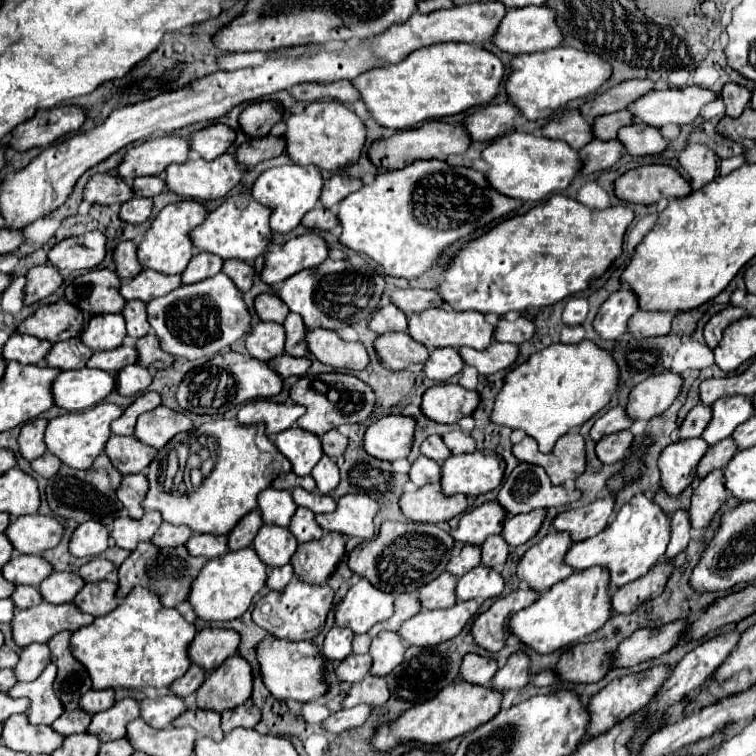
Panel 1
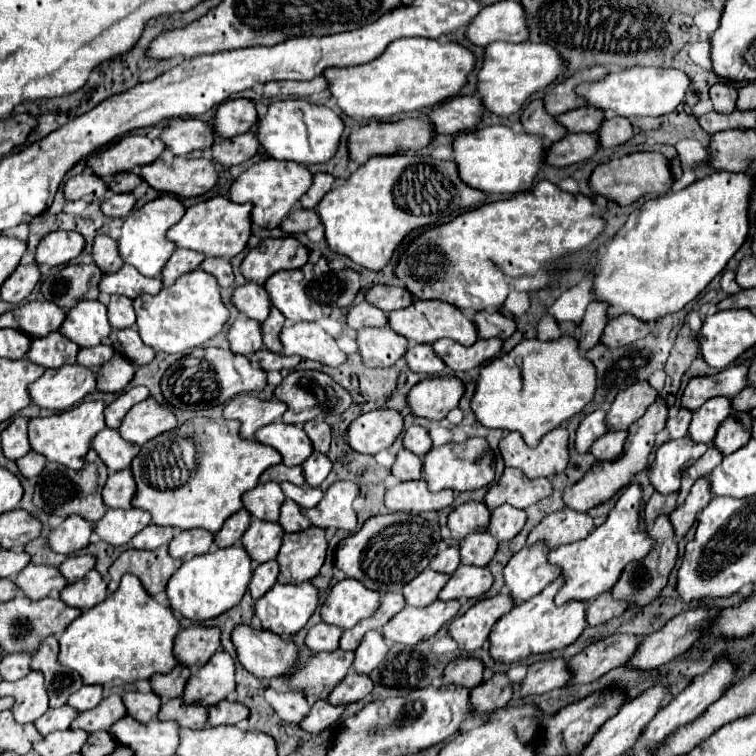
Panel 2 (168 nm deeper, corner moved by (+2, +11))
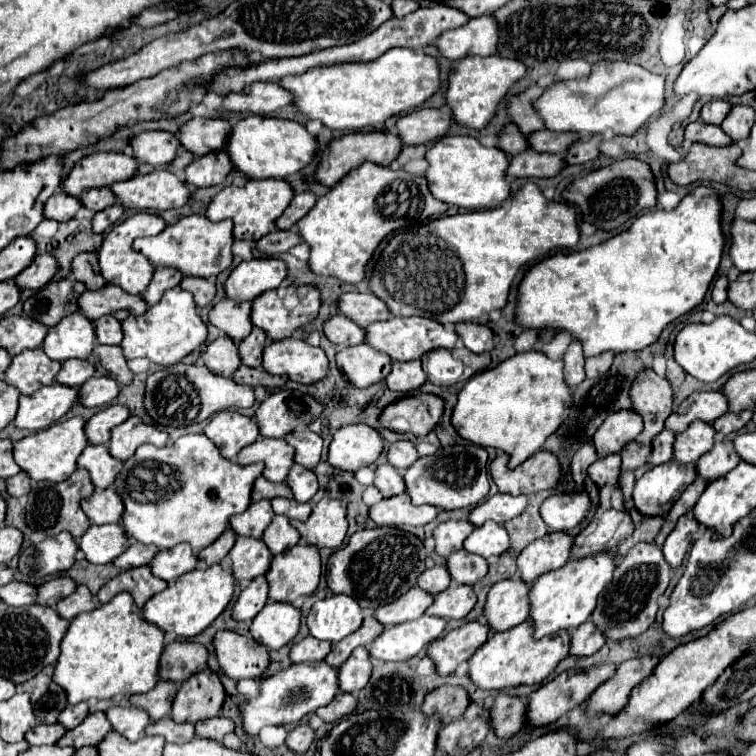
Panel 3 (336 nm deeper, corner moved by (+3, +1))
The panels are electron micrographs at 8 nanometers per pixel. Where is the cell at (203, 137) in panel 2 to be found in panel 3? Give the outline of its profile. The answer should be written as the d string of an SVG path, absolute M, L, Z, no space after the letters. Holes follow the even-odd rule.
M142 132L130 138L132 156L138 162L146 162L152 166L164 166L174 160L180 142L170 132Z

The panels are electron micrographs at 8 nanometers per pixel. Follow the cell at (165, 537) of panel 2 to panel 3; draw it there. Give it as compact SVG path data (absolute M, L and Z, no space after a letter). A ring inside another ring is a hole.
M132 542L128 546L128 550L114 560L114 566L118 566L120 570L130 570L130 568L146 566L146 564L152 562L156 552L158 552L156 546L144 546L140 542Z

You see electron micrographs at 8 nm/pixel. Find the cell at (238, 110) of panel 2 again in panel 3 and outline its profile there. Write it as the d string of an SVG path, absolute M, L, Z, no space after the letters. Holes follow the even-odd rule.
M192 118L180 126L178 138L184 150L192 152L194 156L204 156L214 150L222 150L226 138L230 134L230 124L222 118Z

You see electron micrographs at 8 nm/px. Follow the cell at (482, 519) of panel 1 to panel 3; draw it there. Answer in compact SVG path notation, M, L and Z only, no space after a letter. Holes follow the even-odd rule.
M450 520L450 522L438 524L432 532L432 536L436 540L436 554L450 556L450 554L462 550L462 542L472 530L474 530L474 526L468 520Z

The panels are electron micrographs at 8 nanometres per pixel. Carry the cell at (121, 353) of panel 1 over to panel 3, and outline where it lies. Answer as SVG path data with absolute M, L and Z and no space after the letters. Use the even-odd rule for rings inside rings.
M66 360L56 374L56 382L62 386L80 388L88 378L94 376L94 366L88 360Z

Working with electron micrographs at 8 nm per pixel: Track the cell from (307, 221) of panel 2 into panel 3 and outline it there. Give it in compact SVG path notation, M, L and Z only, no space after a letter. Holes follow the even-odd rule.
M274 230L272 234L266 234L264 238L260 238L260 242L256 242L256 250L264 256L276 256L288 252L298 242L300 236L296 234L296 230Z

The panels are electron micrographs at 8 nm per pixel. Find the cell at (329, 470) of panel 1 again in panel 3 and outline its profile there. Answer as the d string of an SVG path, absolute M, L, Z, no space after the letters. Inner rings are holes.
M294 464L288 472L286 484L290 486L296 502L308 502L318 492L318 480L312 470L306 470L300 464Z

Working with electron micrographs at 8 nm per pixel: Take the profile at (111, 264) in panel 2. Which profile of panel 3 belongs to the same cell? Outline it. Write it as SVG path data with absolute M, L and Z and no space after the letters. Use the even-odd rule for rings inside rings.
M82 252L72 260L72 276L80 282L86 284L88 290L98 290L102 288L106 282L100 276L98 270L98 256L96 252Z

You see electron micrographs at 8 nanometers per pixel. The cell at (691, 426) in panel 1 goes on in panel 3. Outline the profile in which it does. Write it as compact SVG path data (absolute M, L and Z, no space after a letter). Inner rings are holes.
M662 430L654 440L652 440L652 454L648 458L648 464L658 466L668 460L672 460L672 442L674 442L674 432Z

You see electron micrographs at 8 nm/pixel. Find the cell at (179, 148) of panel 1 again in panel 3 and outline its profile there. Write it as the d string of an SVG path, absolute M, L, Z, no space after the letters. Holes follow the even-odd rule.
M94 152L74 164L62 180L62 190L70 196L80 196L84 190L110 186L128 180L136 174L138 162L132 156L116 152Z

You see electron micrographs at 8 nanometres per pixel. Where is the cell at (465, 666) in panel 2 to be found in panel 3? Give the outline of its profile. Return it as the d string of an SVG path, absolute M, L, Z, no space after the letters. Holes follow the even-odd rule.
M440 686L434 692L430 692L422 704L424 714L438 714L438 718L448 724L456 718L460 718L470 704L468 694L460 686Z

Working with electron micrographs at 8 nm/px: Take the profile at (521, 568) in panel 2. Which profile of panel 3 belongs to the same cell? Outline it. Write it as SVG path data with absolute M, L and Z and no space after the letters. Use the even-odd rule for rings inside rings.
M520 578L494 584L484 604L484 620L492 632L504 632L528 618L530 586Z

